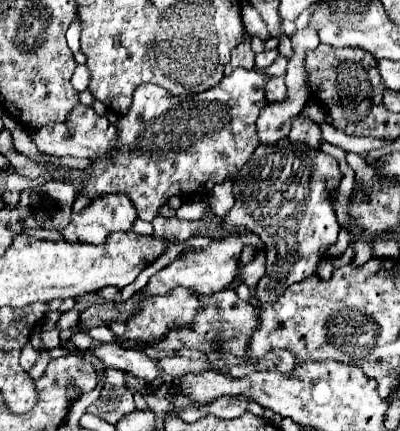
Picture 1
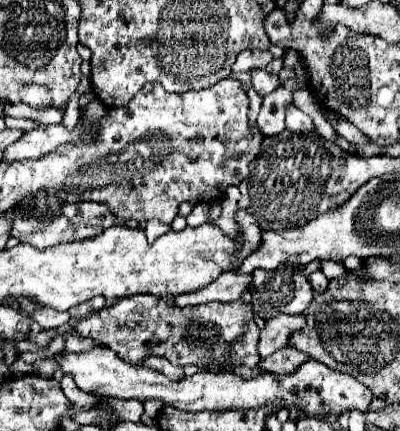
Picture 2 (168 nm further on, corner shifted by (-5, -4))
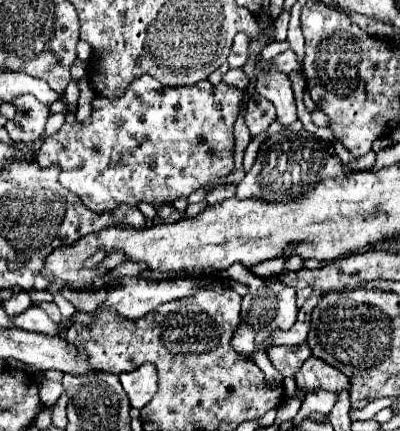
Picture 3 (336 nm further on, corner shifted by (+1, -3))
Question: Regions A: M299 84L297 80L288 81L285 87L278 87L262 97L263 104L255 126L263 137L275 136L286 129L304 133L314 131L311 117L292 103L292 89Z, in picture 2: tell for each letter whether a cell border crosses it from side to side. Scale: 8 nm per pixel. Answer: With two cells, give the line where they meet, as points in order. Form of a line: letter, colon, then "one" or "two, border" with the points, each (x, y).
A: two, border (291, 103), (288, 102), (284, 106), (284, 123), (286, 128)

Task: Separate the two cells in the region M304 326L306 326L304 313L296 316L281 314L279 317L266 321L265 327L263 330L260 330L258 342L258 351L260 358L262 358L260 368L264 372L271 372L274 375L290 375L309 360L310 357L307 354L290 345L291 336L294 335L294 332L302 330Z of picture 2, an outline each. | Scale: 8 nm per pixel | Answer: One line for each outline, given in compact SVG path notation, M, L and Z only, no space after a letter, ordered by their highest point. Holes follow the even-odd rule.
M304 313L296 316L281 314L266 321L263 330L260 330L258 351L260 358L267 358L281 348L289 347L291 336L306 326Z
M289 345L289 347L275 351L267 358L262 358L260 368L264 372L271 372L274 375L290 375L302 367L302 364L305 364L309 358L307 354Z

